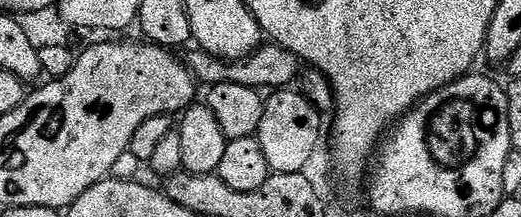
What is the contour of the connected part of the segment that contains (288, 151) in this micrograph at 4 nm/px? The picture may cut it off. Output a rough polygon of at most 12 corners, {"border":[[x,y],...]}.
{"border":[[298,89],[275,90],[256,138],[271,172],[305,172],[323,112]]}

